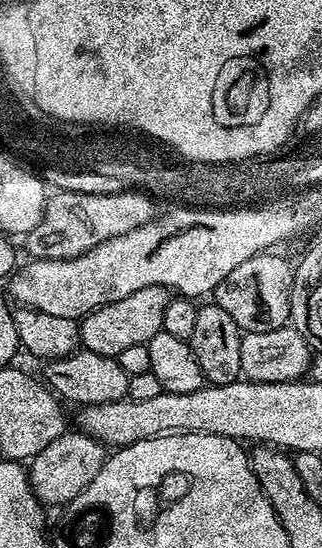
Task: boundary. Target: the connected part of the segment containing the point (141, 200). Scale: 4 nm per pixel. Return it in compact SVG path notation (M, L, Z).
M54 190L45 200L45 212L39 221L39 225L35 225L35 229L31 229L31 233L24 236L23 243L41 243L41 227L49 225L51 227L51 237L69 239L69 259L74 259L91 249L95 249L95 245L99 245L103 241L111 241L113 237L123 237L123 233L131 233L133 229L139 229L143 225L147 225L155 217L153 206L155 206L154 200L139 191L92 195L91 193L79 193L78 191Z

